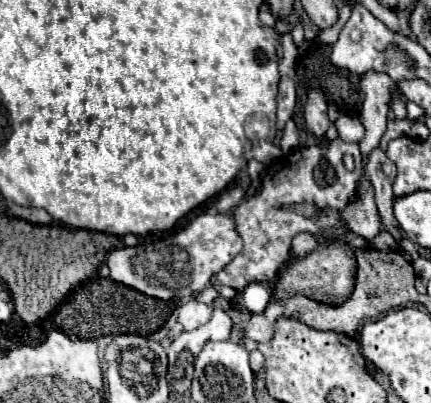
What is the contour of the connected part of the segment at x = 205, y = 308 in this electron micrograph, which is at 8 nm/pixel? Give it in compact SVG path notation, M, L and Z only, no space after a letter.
M190 300L178 310L178 322L184 326L184 330L194 330L206 324L210 316L212 316L212 306L198 300Z

